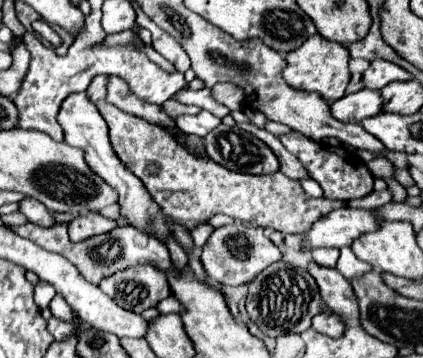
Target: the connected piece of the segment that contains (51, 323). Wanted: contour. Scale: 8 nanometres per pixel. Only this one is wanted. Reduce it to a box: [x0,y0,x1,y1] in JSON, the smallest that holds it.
[48,316,78,340]

